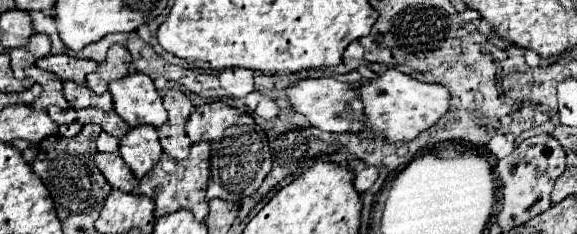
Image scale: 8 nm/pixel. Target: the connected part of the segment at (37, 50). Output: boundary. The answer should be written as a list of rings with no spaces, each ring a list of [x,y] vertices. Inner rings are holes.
[[[35,33],[35,35],[33,35],[33,39],[29,41],[29,47],[23,47],[23,49],[27,49],[27,51],[35,57],[35,61],[37,61],[39,57],[49,55],[49,51],[51,51],[51,41],[49,41],[49,37],[47,37],[47,35]]]

